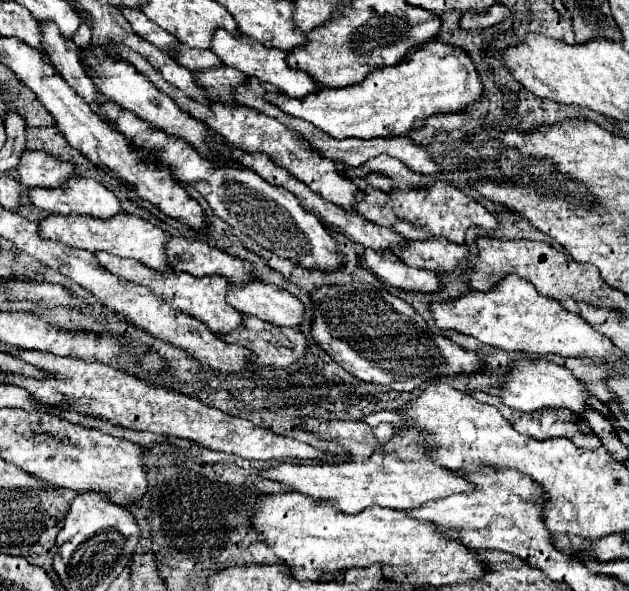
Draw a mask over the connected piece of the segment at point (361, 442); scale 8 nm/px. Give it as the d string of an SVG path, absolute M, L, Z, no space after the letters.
M303 417L299 425L305 431L319 435L321 439L337 441L343 445L343 461L327 461L327 463L313 463L313 465L293 465L293 463L279 463L275 467L259 471L263 479L279 481L291 491L307 495L315 501L329 501L337 511L355 515L371 505L407 511L421 507L425 501L449 497L461 491L469 491L469 483L453 471L439 467L431 459L427 459L425 451L421 451L421 439L409 431L409 435L397 435L389 443L381 445L369 425L361 421L325 421L317 417Z

